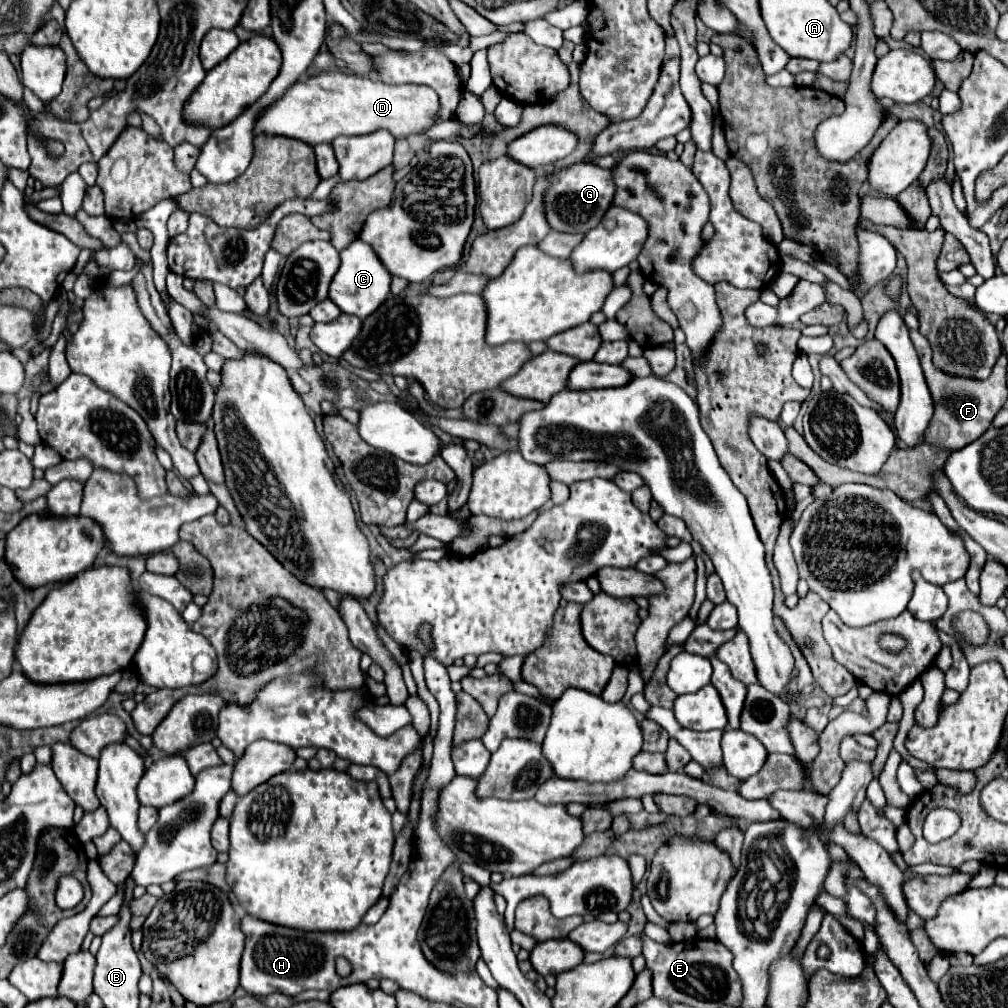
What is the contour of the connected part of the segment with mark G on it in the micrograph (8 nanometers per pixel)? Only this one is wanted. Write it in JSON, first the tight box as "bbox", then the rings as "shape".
{"bbox":[546,162,616,234],"shape":[[[576,162],[568,168],[554,172],[550,192],[546,192],[546,218],[550,226],[558,232],[586,234],[588,230],[598,226],[598,222],[612,204],[614,192],[616,192],[616,184],[612,180],[610,170],[604,170],[596,164]]]}

